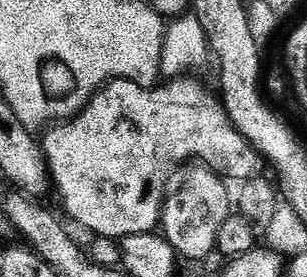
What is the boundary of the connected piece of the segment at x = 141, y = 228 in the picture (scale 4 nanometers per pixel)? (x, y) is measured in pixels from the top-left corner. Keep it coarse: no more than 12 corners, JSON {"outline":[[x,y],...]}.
{"outline":[[193,76],[118,78],[43,138],[93,236],[162,225],[184,162],[259,155]]}

